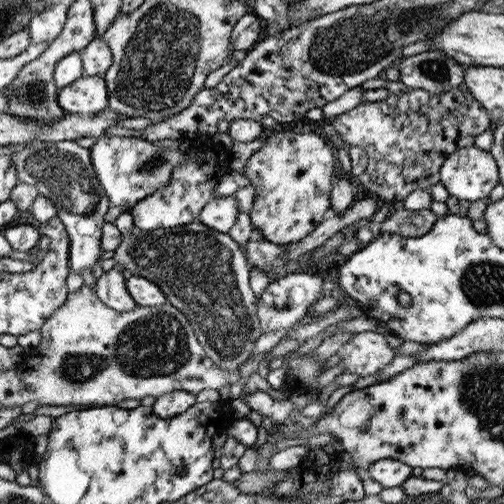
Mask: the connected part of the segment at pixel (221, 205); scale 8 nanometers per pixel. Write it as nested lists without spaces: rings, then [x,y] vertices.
[[[233,195],[213,196],[205,206],[202,206],[195,221],[217,232],[228,234],[229,229],[236,223],[238,213]]]

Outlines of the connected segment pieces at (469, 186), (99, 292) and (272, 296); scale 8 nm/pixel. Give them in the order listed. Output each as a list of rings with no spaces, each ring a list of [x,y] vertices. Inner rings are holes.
[[[473,145],[454,150],[441,163],[438,182],[455,199],[473,202],[487,198],[498,183],[493,157]]]
[[[111,268],[95,280],[93,287],[97,298],[117,312],[133,310],[136,307],[125,288],[126,277],[126,273]]]
[[[311,273],[279,275],[273,277],[270,284],[267,285],[263,292],[257,297],[257,318],[262,328],[262,333],[279,328],[287,328],[295,325],[303,316],[310,313],[311,304],[321,298],[322,278],[319,275]]]

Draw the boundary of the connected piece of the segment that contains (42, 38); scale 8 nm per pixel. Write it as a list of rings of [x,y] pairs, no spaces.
[[[58,3],[49,5],[47,9],[33,16],[26,27],[31,45],[51,43],[61,33],[65,24],[66,12],[67,7]]]

